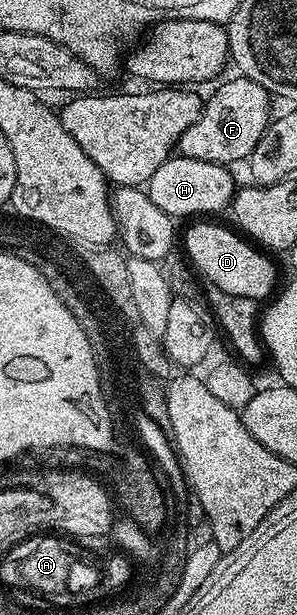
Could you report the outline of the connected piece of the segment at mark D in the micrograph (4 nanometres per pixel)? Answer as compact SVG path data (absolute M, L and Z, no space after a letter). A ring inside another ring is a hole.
M207 222L192 223L195 225L187 232L187 256L195 263L194 271L200 277L203 275L207 284L221 286L225 294L241 294L241 298L266 301L276 291L272 257L230 227L227 229L219 224L203 223Z

